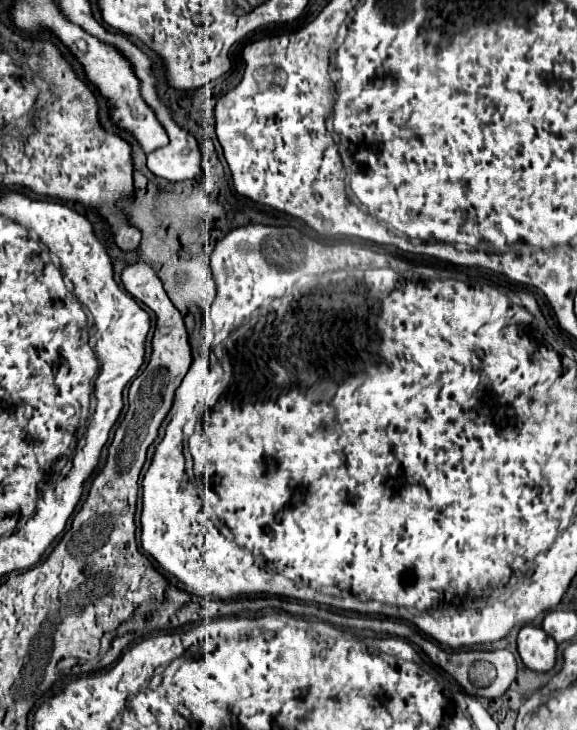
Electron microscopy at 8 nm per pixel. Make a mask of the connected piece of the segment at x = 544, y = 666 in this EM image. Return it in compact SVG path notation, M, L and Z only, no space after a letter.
M523 626L517 636L517 650L523 664L535 672L547 672L555 666L557 644L539 626Z

